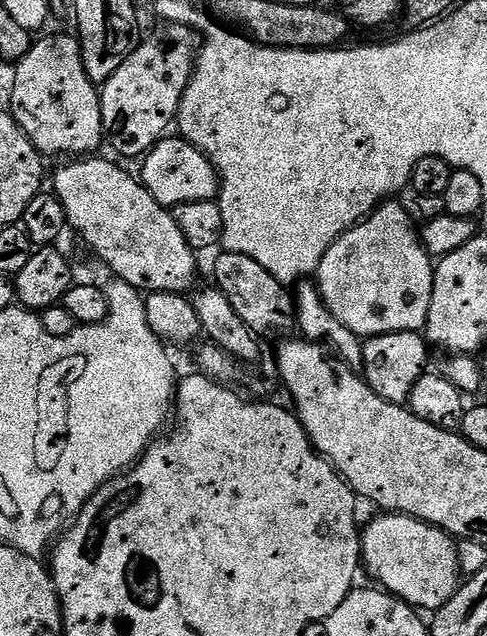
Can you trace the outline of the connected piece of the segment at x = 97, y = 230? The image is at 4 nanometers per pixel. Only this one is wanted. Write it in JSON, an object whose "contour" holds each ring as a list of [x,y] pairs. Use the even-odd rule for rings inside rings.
{"contour":[[[101,155],[70,160],[62,164],[65,166],[53,177],[51,189],[63,203],[69,220],[68,228],[72,232],[74,229],[85,240],[86,247],[113,272],[110,274],[116,280],[131,283],[131,287],[135,287],[142,294],[184,294],[192,290],[193,280],[197,277],[197,261],[193,258],[196,256],[194,250],[189,248],[187,239],[183,239],[183,231],[179,231],[179,223],[175,223],[172,212],[155,203],[155,199],[151,199],[151,195],[134,174],[132,177],[115,162],[104,161],[97,156]]]}

